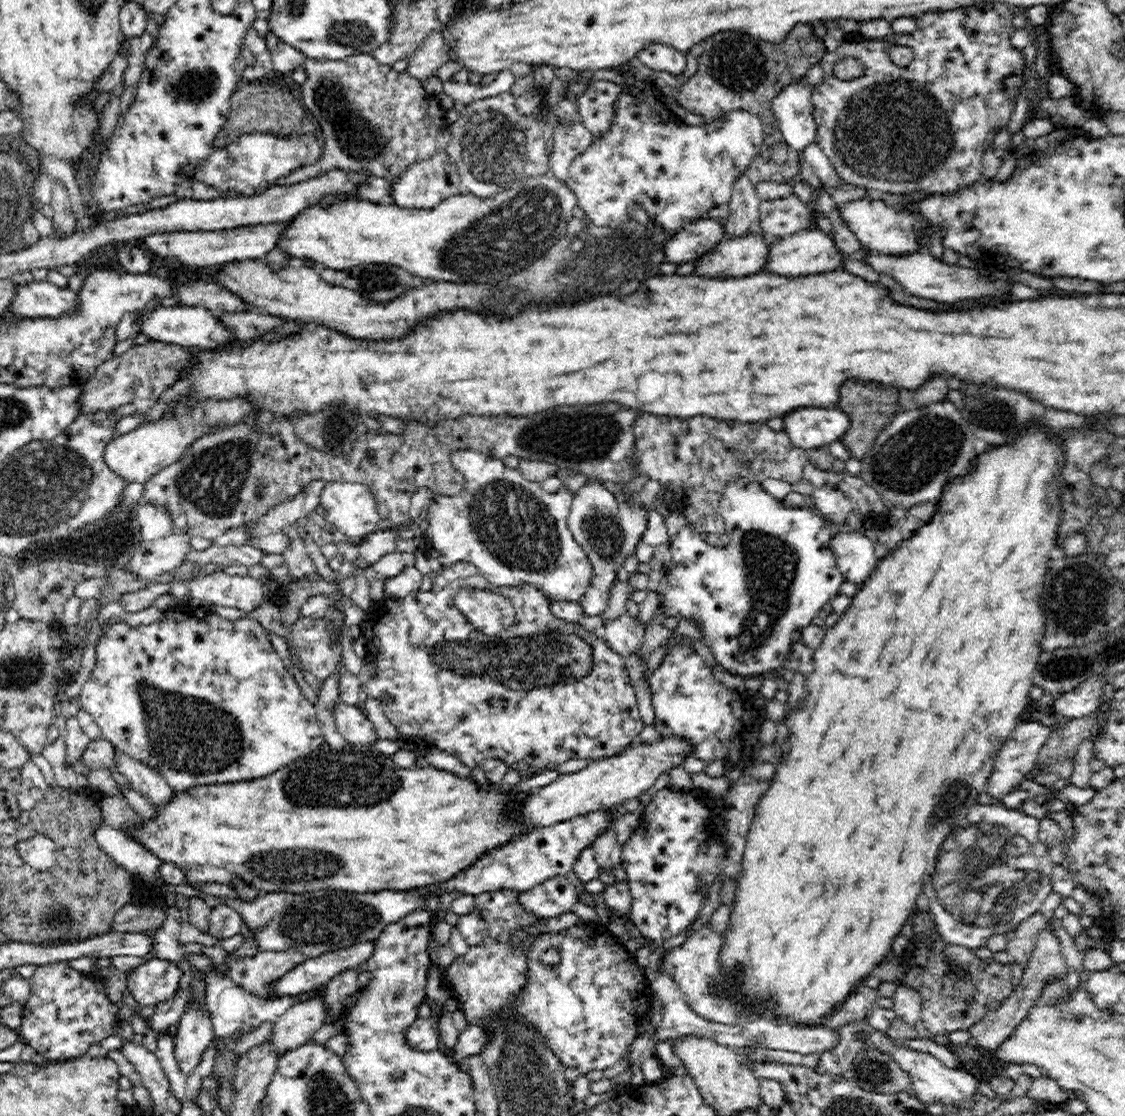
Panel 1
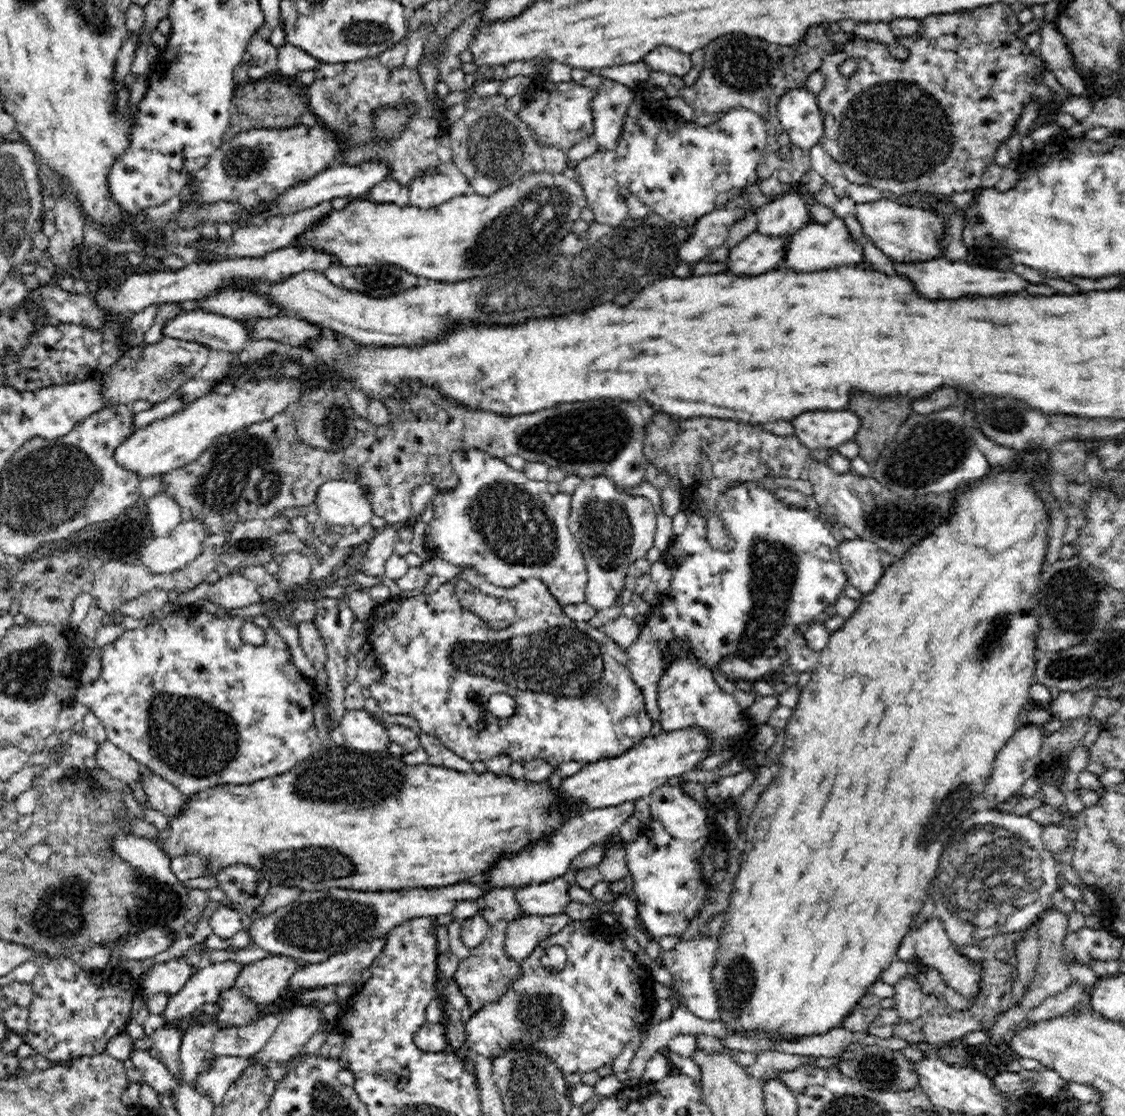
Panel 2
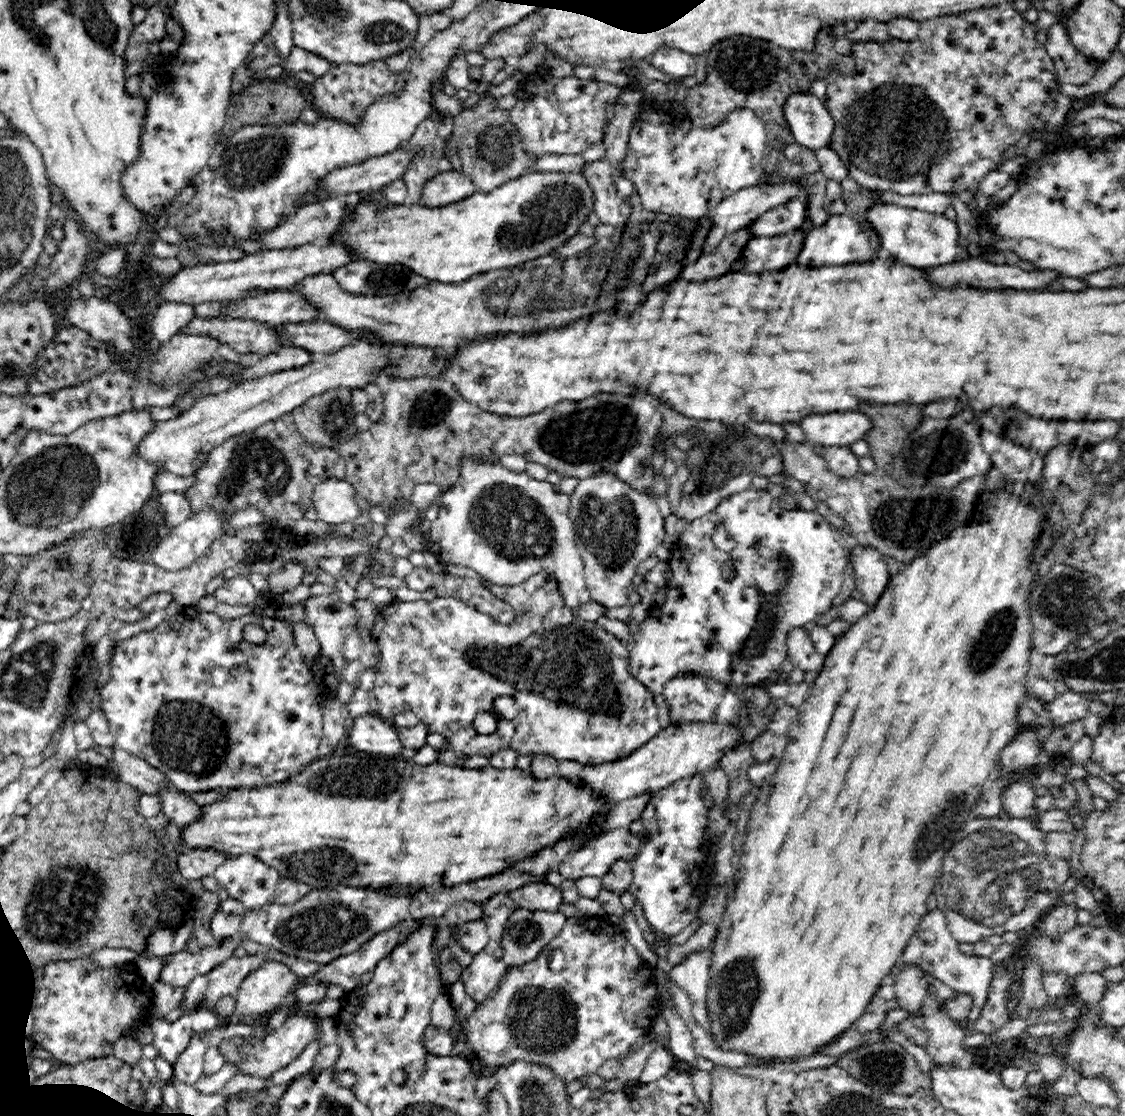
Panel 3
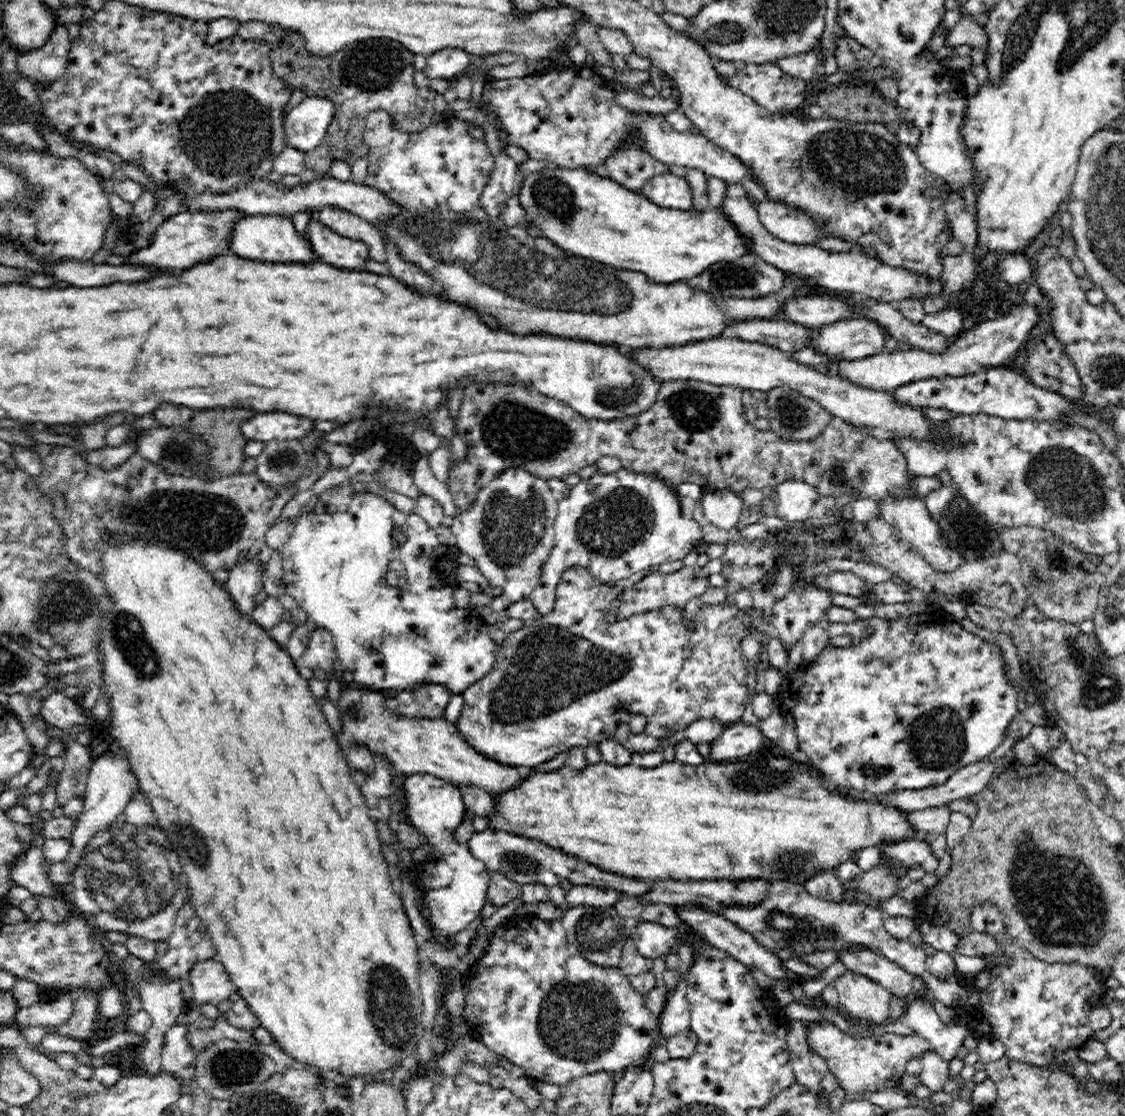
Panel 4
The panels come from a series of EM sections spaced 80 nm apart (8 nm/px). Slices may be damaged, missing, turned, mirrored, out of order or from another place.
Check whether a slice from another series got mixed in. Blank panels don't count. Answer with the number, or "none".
none

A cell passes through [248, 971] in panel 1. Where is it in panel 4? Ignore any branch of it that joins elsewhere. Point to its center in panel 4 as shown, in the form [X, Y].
[863, 1000]

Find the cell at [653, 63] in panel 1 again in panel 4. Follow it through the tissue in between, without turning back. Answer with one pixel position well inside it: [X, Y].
[448, 62]

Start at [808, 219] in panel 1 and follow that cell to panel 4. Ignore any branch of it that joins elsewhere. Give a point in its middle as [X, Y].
[344, 224]

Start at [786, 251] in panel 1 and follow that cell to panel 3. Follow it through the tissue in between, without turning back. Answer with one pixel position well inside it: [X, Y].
[841, 240]

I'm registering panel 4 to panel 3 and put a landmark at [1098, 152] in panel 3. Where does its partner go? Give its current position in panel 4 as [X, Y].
[26, 152]

